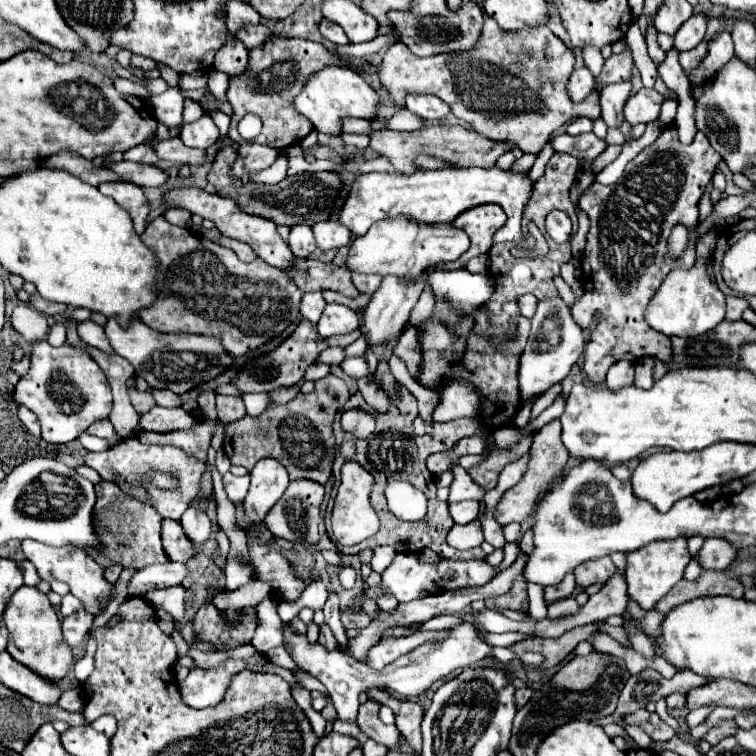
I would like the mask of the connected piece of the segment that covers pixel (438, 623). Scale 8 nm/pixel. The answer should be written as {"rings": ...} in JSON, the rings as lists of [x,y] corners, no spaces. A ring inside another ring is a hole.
{"rings":[[[434,616],[434,618],[430,618],[426,624],[420,624],[420,626],[418,626],[418,630],[446,630],[446,628],[456,626],[456,624],[460,624],[460,622],[462,622],[462,618],[460,618],[460,616]]]}

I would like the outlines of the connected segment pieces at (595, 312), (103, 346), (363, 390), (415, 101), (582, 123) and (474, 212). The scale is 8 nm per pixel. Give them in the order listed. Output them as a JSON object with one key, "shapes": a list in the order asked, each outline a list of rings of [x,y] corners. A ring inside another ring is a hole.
{"shapes":[[[[666,126],[660,134],[660,138],[644,148],[634,160],[626,164],[624,176],[610,186],[594,182],[584,194],[580,196],[580,208],[590,218],[590,230],[588,230],[588,242],[582,256],[582,286],[584,296],[572,306],[574,320],[582,330],[590,332],[590,340],[584,350],[584,372],[586,378],[598,378],[598,358],[606,358],[606,354],[618,354],[614,346],[618,346],[618,334],[630,326],[630,322],[638,322],[642,326],[644,308],[648,306],[650,298],[666,278],[670,270],[676,268],[692,268],[696,262],[696,226],[698,226],[698,200],[706,188],[706,184],[712,180],[716,166],[720,162],[720,154],[712,150],[710,142],[702,132],[696,134],[694,142],[690,146],[684,146],[678,142],[678,132],[674,126]],[[674,226],[686,226],[690,230],[688,248],[680,258],[668,256],[668,236]]],[[[92,320],[80,324],[80,338],[82,338],[82,342],[86,342],[88,346],[94,346],[94,348],[102,350],[104,354],[114,354],[112,346],[110,346],[110,342],[108,342],[108,338],[106,338],[106,334],[104,334],[104,328],[98,326],[98,324],[94,324]]],[[[364,378],[364,380],[358,380],[358,390],[360,394],[364,396],[366,404],[376,412],[376,414],[386,414],[388,412],[388,398],[384,394],[384,390],[372,382],[370,378]]],[[[408,94],[406,96],[406,108],[418,114],[426,120],[446,118],[450,114],[450,108],[438,98],[438,96],[422,96],[422,94]]],[[[576,118],[567,126],[566,132],[570,136],[578,136],[584,132],[592,132],[592,120],[590,118]]],[[[484,204],[484,206],[472,208],[472,210],[466,210],[452,224],[462,228],[470,236],[472,244],[470,244],[470,250],[462,256],[462,260],[456,260],[454,264],[450,264],[446,268],[464,268],[464,264],[470,258],[486,254],[492,248],[492,244],[494,244],[492,236],[498,228],[502,228],[506,224],[506,214],[496,204]]]]}

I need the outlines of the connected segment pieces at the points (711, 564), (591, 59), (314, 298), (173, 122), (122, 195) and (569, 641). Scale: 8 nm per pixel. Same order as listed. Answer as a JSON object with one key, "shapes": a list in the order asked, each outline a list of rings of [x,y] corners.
{"shapes":[[[[708,538],[696,554],[696,560],[702,570],[724,570],[730,564],[730,560],[736,558],[736,554],[738,552],[734,552],[734,548],[726,540]]],[[[586,46],[582,50],[582,58],[584,58],[584,64],[592,70],[592,74],[598,76],[600,70],[602,70],[602,66],[604,66],[604,58],[602,58],[600,50],[596,46]]],[[[308,292],[308,294],[304,294],[304,298],[300,302],[300,314],[304,318],[308,318],[310,322],[318,322],[324,306],[326,306],[326,300],[324,300],[322,292]]],[[[168,88],[164,94],[150,96],[150,106],[154,118],[164,124],[168,130],[176,128],[182,124],[182,108],[184,108],[184,98],[180,88]]],[[[104,182],[98,186],[98,190],[104,196],[114,198],[134,220],[134,230],[142,234],[146,230],[146,220],[148,220],[148,200],[142,192],[140,186],[134,186],[130,182]]],[[[596,624],[578,626],[570,632],[564,632],[558,638],[534,638],[534,640],[518,642],[518,644],[512,646],[512,650],[516,654],[522,654],[522,652],[540,652],[540,654],[544,654],[546,656],[546,662],[542,664],[542,670],[544,670],[544,668],[552,668],[552,666],[560,664],[568,654],[574,652],[574,648],[580,642],[588,640],[596,632],[600,632],[600,628]]]]}

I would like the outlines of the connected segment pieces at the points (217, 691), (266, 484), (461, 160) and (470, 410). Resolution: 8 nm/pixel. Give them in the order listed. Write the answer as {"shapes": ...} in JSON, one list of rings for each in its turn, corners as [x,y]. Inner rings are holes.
{"shapes":[[[[252,656],[252,658],[228,658],[222,664],[202,670],[194,668],[190,670],[188,678],[178,684],[182,700],[192,708],[208,708],[218,702],[222,702],[226,688],[230,686],[230,678],[242,670],[254,670],[256,666],[266,664],[268,660],[264,656]]],[[[274,458],[260,460],[250,472],[250,490],[242,500],[242,510],[246,514],[246,526],[258,528],[264,522],[268,510],[280,500],[290,484],[286,468]]],[[[438,124],[438,126],[424,126],[424,128],[414,130],[414,132],[394,132],[394,130],[372,132],[370,148],[376,150],[378,154],[390,158],[390,162],[394,164],[394,168],[398,172],[412,174],[412,172],[418,170],[416,164],[414,164],[414,158],[418,154],[436,156],[436,158],[442,158],[442,160],[450,162],[452,166],[460,166],[460,168],[470,168],[470,166],[490,168],[490,166],[496,164],[498,156],[502,156],[504,152],[510,152],[514,148],[514,144],[510,144],[510,142],[490,142],[490,138],[482,138],[474,130],[466,130],[462,126]]],[[[446,382],[434,412],[434,422],[450,422],[464,416],[478,416],[478,394],[474,394],[466,382]]]]}

